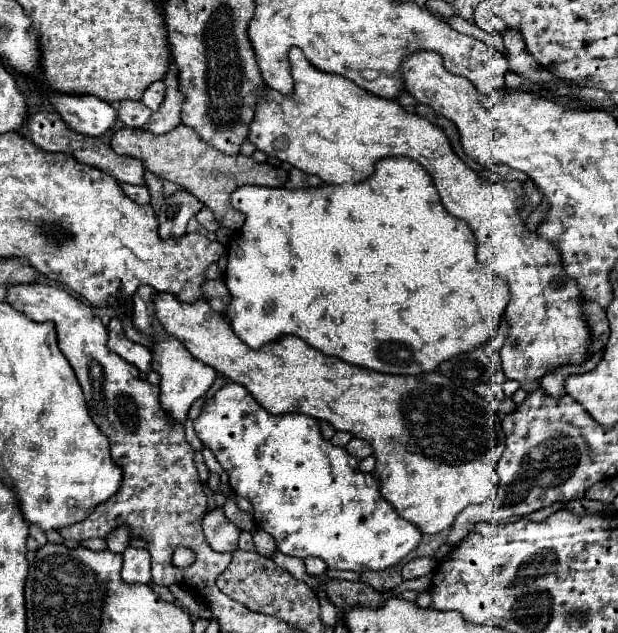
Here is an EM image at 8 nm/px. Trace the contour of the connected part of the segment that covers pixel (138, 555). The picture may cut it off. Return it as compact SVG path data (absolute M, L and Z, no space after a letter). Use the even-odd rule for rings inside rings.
M127 547L123 551L121 577L125 583L149 583L151 581L151 555L147 549Z

